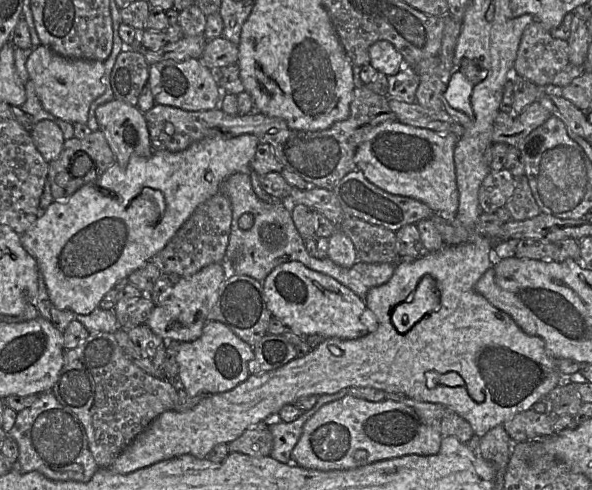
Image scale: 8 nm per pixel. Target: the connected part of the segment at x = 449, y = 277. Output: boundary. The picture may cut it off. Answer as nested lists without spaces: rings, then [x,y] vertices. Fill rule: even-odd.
[[[474,236],[466,243],[445,245],[437,252],[396,263],[392,278],[383,285],[371,288],[365,296],[367,308],[361,315],[361,322],[370,333],[357,339],[325,338],[305,356],[296,357],[273,371],[250,374],[245,381],[229,391],[206,395],[192,409],[161,413],[132,440],[108,469],[118,474],[127,474],[181,455],[203,459],[215,445],[229,443],[246,429],[277,418],[277,413],[284,405],[293,404],[301,397],[335,394],[349,387],[402,392],[406,397],[442,405],[465,419],[476,436],[483,437],[514,415],[533,409],[535,403],[567,379],[557,369],[556,358],[549,355],[541,338],[525,333],[507,313],[494,307],[475,291],[476,283],[493,265],[493,260],[491,239]],[[425,275],[432,276],[436,281],[439,306],[409,330],[400,333],[392,322],[393,312],[399,304],[411,302],[419,281]],[[433,372],[441,376],[436,386],[428,388],[426,375]]]

